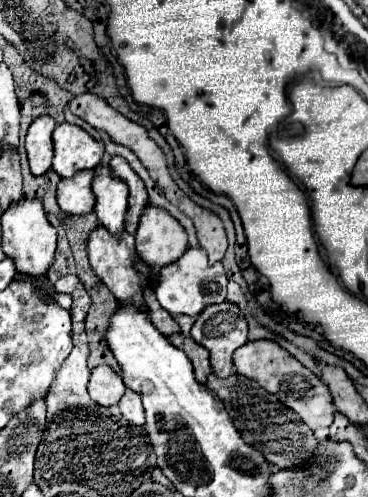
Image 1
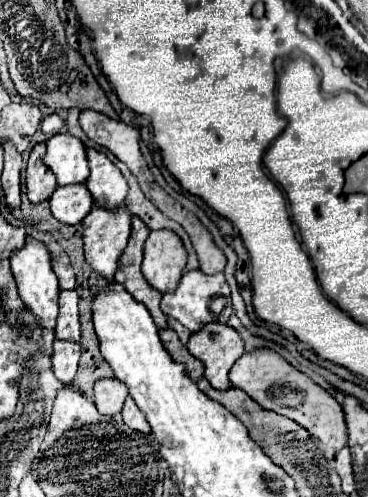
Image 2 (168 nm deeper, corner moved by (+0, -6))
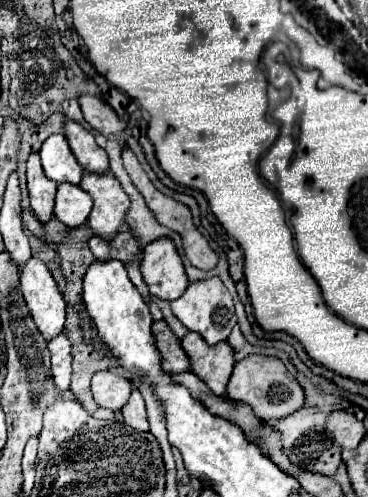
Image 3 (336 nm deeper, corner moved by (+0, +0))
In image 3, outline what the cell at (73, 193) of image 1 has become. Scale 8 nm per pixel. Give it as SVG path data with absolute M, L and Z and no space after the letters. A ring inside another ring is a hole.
M59 184L55 198L55 216L69 228L77 228L85 224L89 212L93 208L93 200L79 186Z

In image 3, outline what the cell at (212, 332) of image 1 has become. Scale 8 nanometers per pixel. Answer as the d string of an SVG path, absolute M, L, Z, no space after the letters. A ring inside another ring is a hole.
M187 332L181 338L181 348L189 356L191 372L201 378L213 394L221 396L235 364L233 348L227 342L209 346L197 332Z

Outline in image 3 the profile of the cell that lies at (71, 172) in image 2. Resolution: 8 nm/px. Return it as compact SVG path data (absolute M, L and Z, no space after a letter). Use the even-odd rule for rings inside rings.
M63 134L49 136L41 146L41 162L47 178L55 180L57 184L69 182L79 184L83 176L83 168L77 164L75 156L69 150L69 144Z

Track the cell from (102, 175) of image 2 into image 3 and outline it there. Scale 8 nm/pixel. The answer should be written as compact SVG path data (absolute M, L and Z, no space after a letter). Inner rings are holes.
M65 118L65 138L67 138L67 142L69 142L69 148L71 148L73 156L77 158L77 162L79 162L83 168L87 168L89 172L109 172L109 158L107 158L105 150L95 142L95 136L93 136L89 130L85 130L85 128L83 128L81 124L77 124L75 120Z

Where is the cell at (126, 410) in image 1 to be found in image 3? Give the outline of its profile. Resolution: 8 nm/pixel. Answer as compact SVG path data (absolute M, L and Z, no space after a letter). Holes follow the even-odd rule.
M135 388L131 392L129 402L121 408L121 414L125 418L125 424L129 424L131 428L139 428L141 432L149 430L149 422L147 422L147 412L145 412L145 402L141 398L141 392Z

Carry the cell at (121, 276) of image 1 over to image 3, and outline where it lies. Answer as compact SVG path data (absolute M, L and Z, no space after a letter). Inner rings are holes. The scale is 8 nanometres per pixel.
M85 170L79 186L89 192L95 202L89 214L89 226L101 238L115 236L125 222L125 210L129 208L129 196L123 192L121 184L111 172L93 174Z

